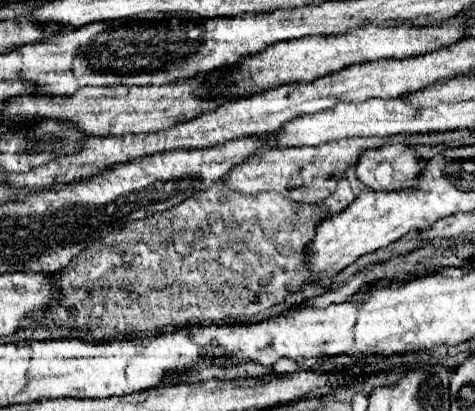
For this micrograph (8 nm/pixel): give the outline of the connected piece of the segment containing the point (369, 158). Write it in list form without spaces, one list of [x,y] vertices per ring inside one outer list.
[[[402,144],[368,150],[356,164],[358,180],[374,192],[412,192],[418,186],[420,172],[420,156]]]

